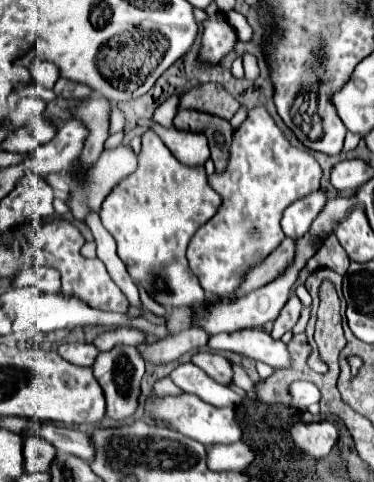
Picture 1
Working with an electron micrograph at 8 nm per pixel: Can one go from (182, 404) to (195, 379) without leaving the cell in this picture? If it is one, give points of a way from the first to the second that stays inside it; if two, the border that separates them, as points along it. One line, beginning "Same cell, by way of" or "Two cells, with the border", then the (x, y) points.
Two cells, with the border (184, 392), (195, 394), (197, 395), (197, 397), (203, 399), (203, 401), (206, 401), (211, 405), (216, 405), (217, 407), (234, 407)

